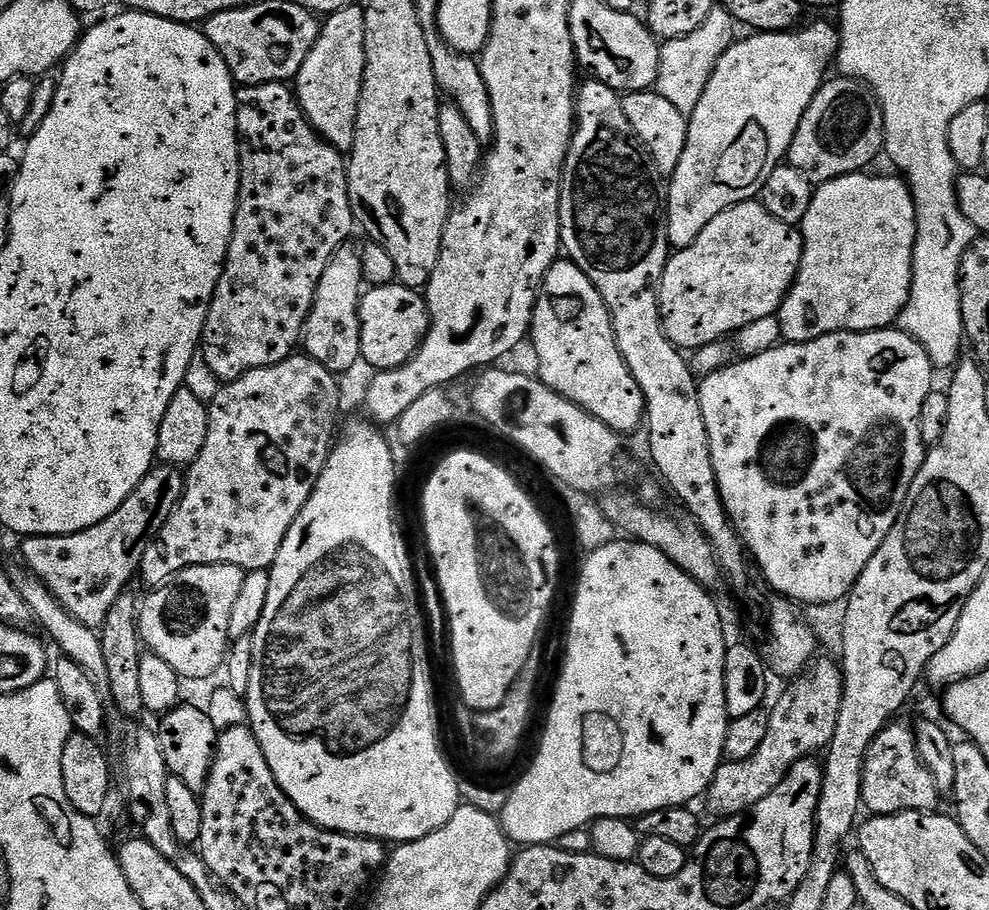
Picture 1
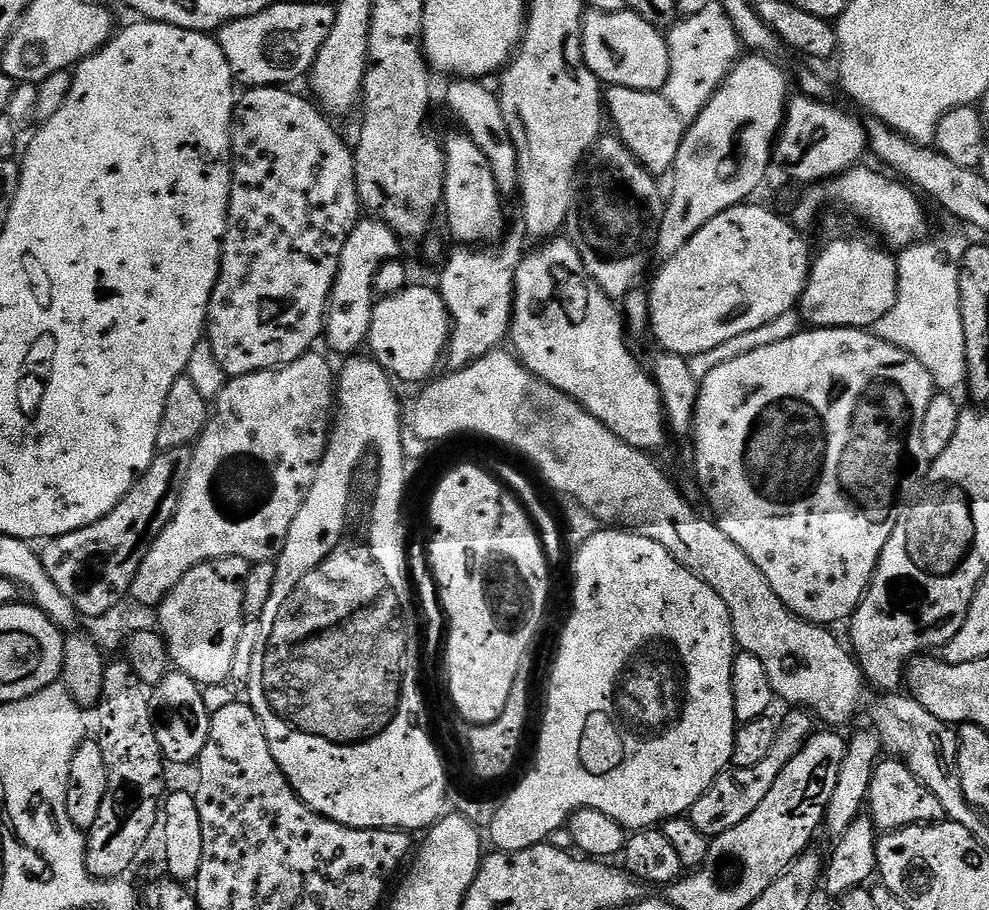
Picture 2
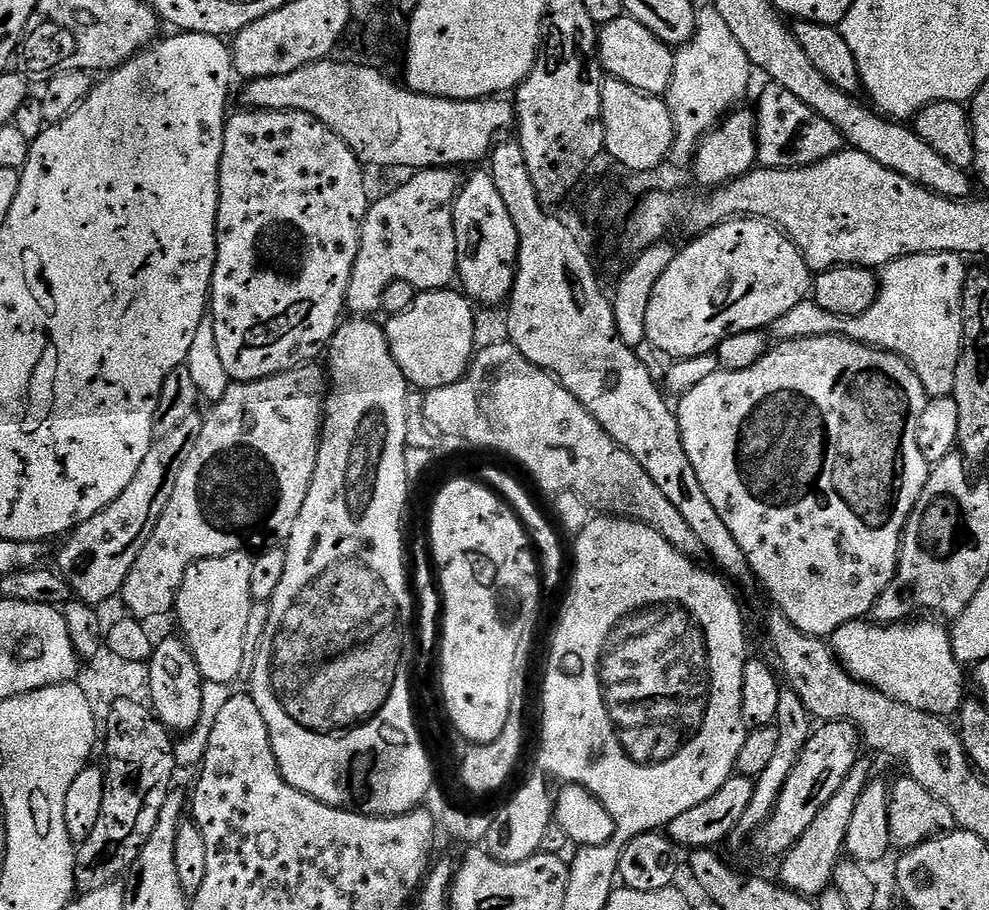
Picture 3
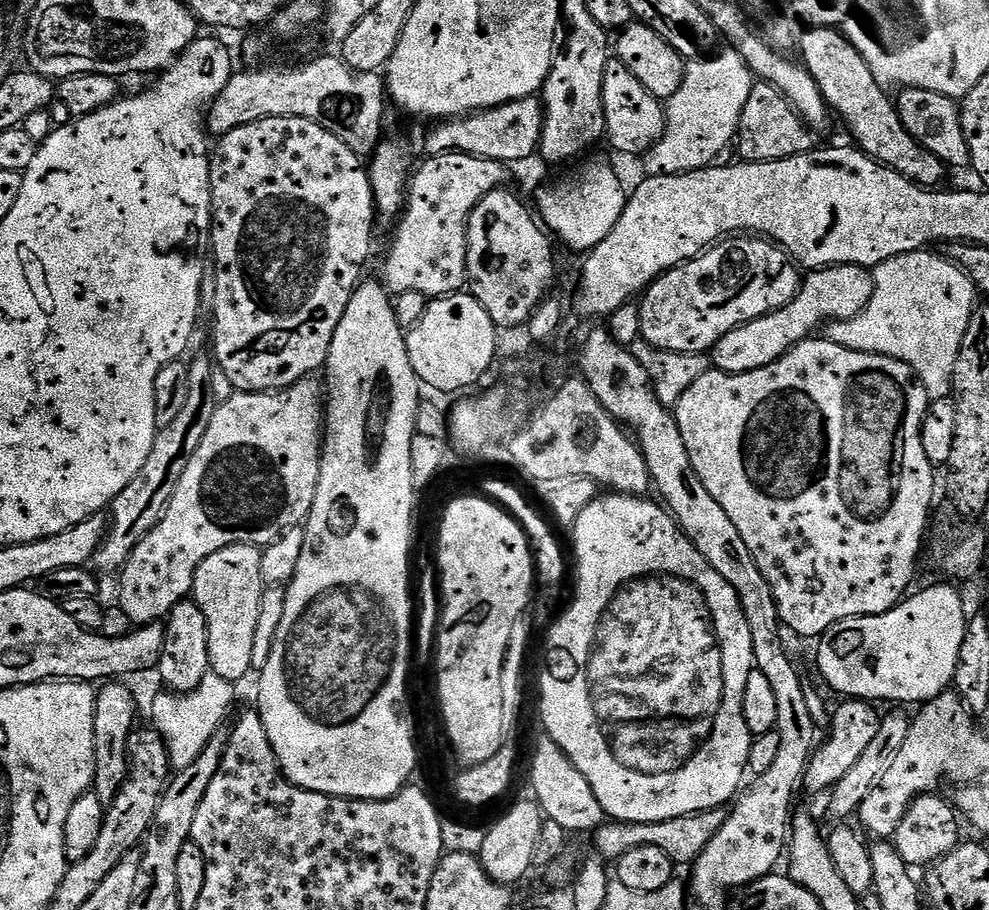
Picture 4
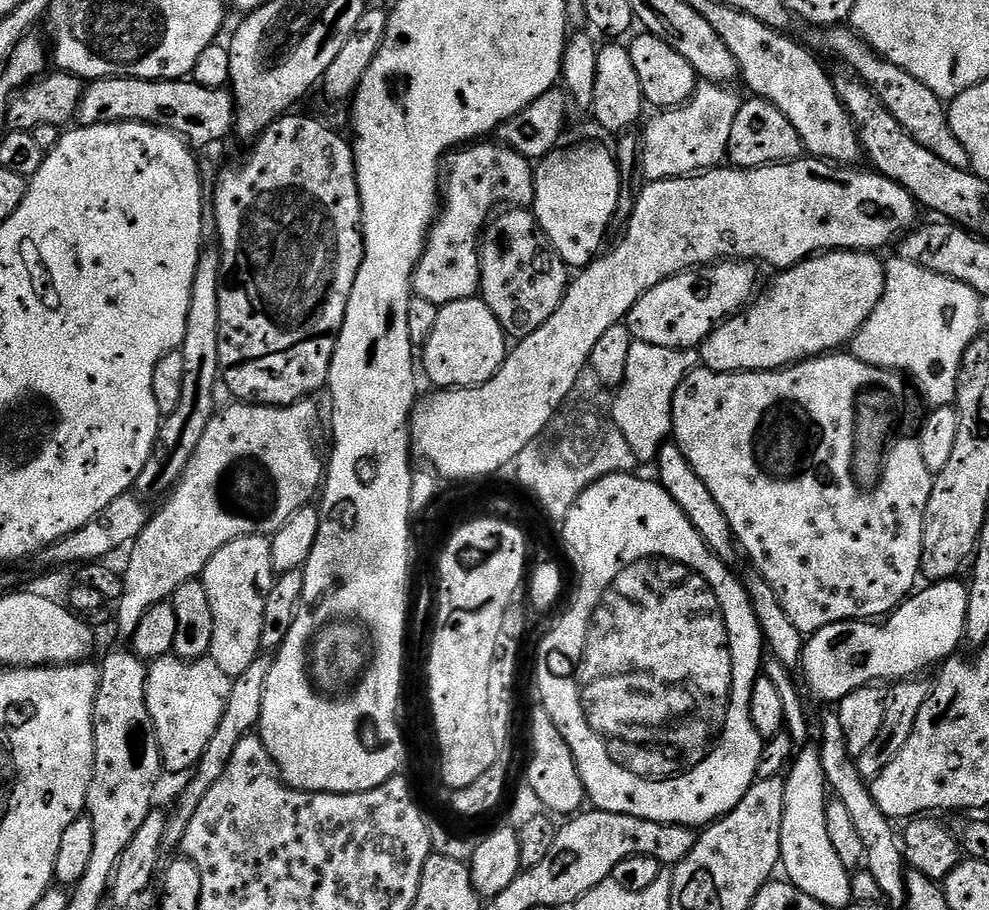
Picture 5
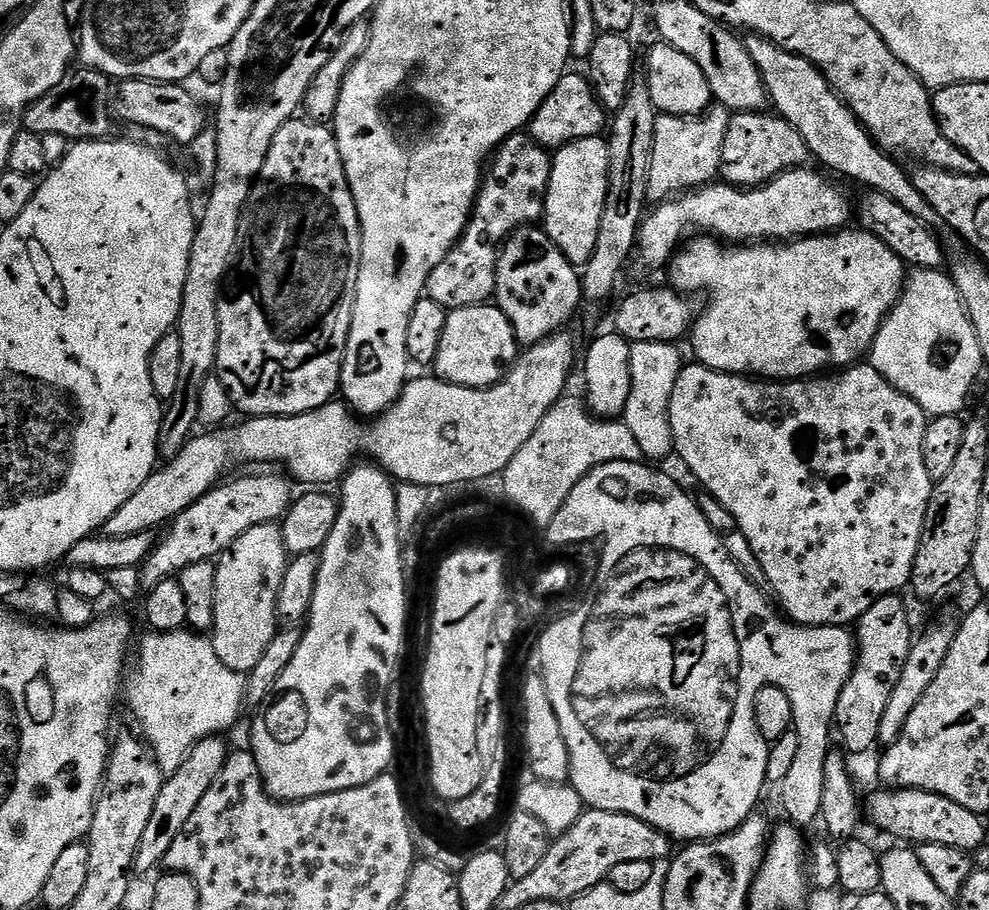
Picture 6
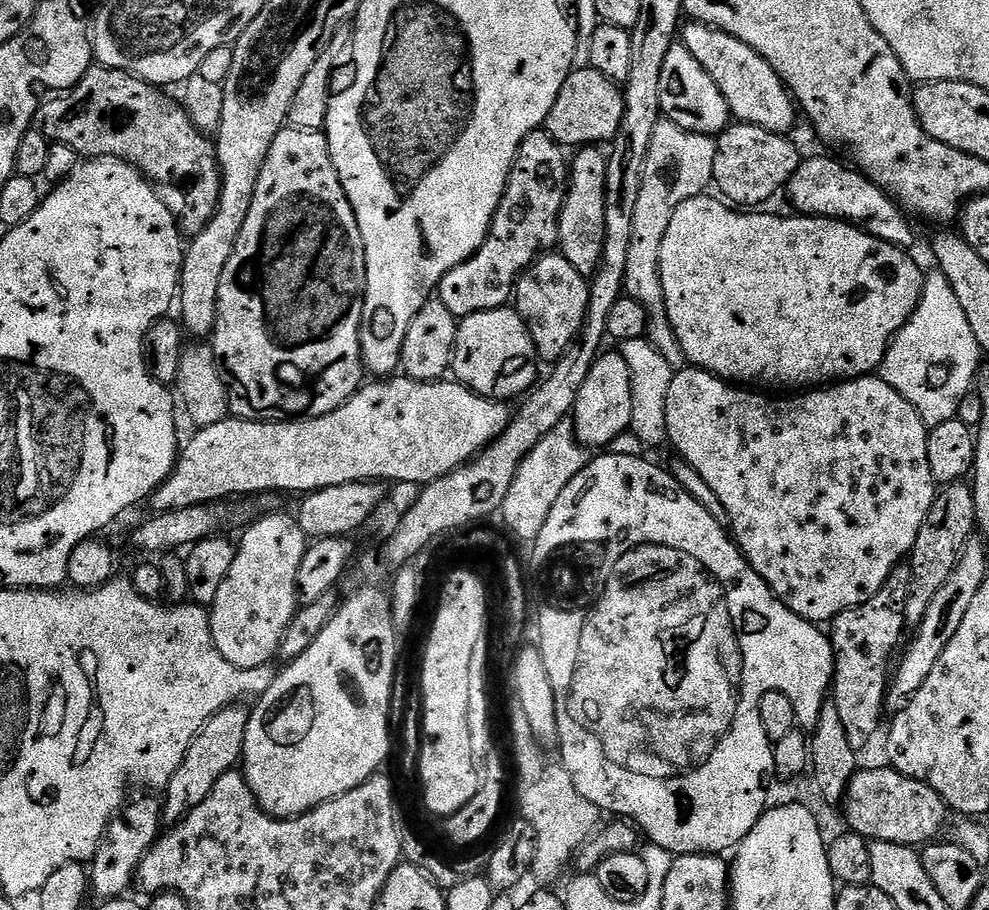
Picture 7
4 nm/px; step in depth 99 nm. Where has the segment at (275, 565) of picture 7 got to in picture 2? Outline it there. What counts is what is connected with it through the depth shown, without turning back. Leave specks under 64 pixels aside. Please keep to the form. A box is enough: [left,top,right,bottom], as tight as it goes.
[158,556,249,685]

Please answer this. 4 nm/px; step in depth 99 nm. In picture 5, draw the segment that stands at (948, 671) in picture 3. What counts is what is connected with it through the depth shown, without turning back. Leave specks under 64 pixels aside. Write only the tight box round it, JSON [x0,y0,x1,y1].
[802,580,968,702]

